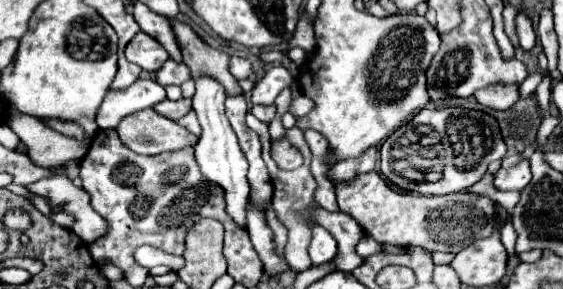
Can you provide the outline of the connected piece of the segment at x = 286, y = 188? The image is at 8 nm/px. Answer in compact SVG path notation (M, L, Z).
M250 112L246 114L246 124L248 124L248 128L252 128L252 130L260 136L260 142L262 142L262 158L264 158L264 162L266 162L266 166L268 166L268 172L270 172L270 178L272 178L272 186L274 186L272 210L274 210L276 218L278 218L278 220L286 226L286 230L288 230L288 244L286 244L286 252L284 252L284 254L286 254L286 262L288 262L288 266L290 266L294 272L304 272L304 270L308 270L308 268L312 266L310 256L308 256L308 246L310 246L310 240L312 240L312 224L316 224L314 218L312 218L312 208L318 208L318 204L316 204L316 200L314 200L314 192L316 192L318 184L316 184L316 178L314 178L312 172L310 172L312 152L310 152L306 140L304 140L302 130L296 128L296 126L294 126L294 128L288 128L288 130L286 130L286 136L288 136L288 140L302 152L304 164L302 164L300 168L296 168L296 170L284 172L284 170L280 170L280 168L274 164L274 160L272 160L270 154L271 142L268 140L268 124L262 122L262 120L258 120L258 118L252 116Z

